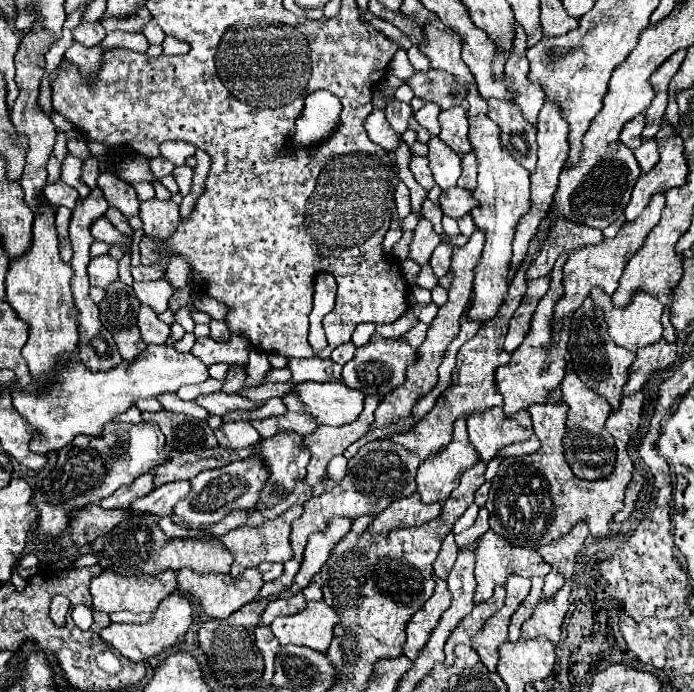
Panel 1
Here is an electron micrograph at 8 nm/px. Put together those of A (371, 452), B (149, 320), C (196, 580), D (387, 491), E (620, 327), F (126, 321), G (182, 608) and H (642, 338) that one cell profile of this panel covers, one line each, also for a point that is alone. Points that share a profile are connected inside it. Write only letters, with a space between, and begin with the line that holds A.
A D
B
C
E H
F
G

